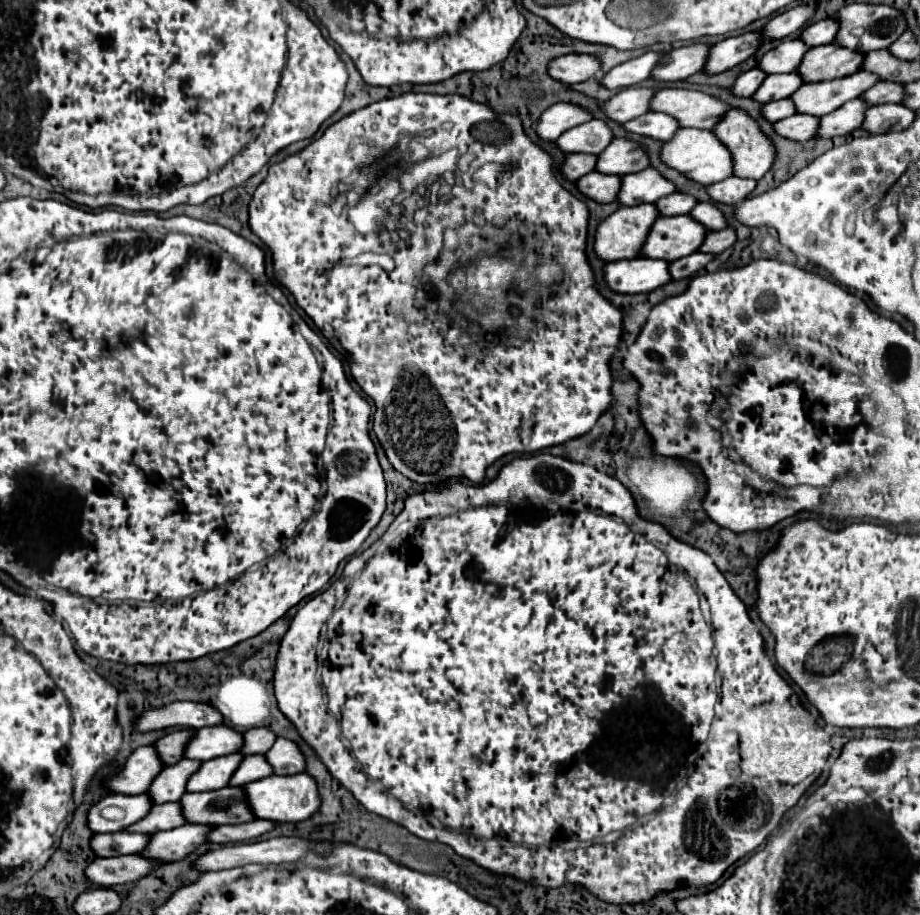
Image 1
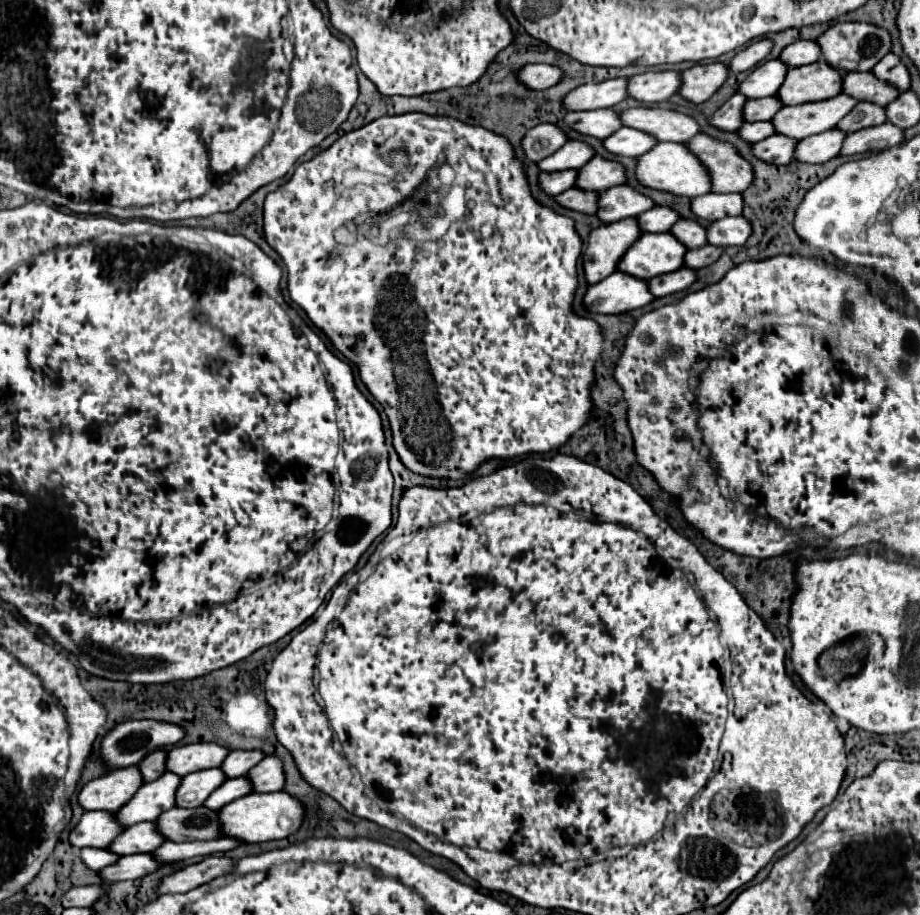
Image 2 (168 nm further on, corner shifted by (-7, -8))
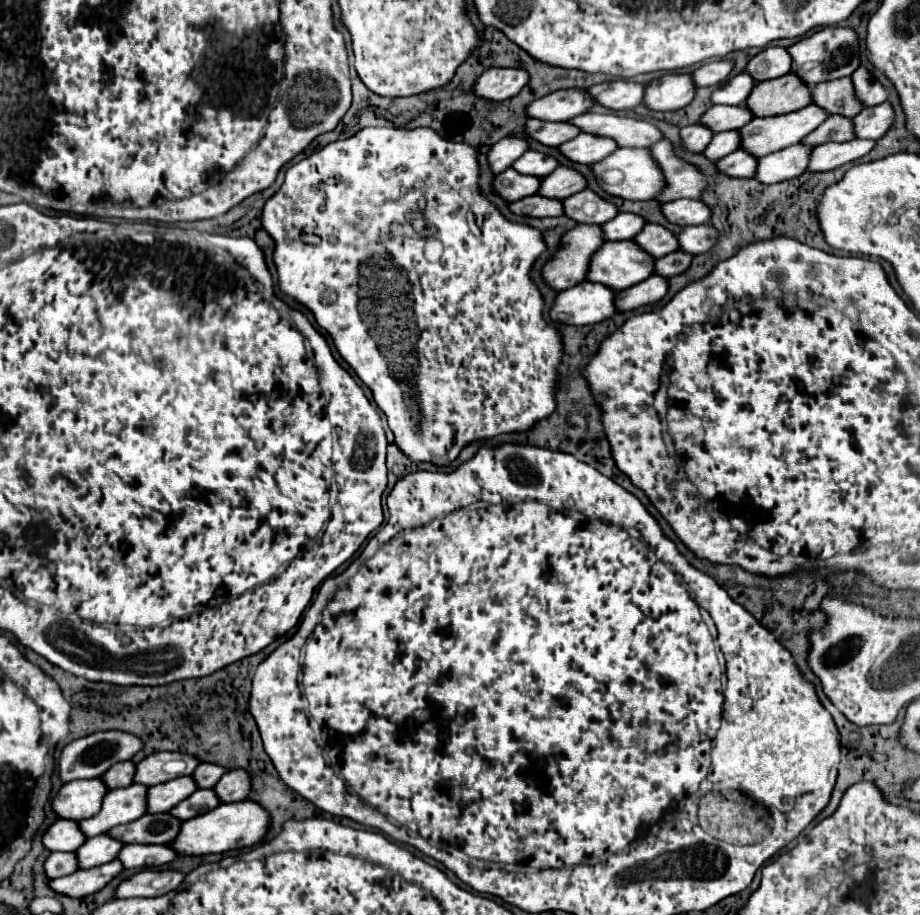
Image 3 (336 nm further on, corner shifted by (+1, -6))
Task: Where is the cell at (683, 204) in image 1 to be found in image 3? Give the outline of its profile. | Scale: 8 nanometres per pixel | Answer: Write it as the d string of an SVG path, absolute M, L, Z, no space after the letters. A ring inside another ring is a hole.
M619 213L615 219L609 223L601 225L605 241L623 241L623 239L633 239L639 235L639 231L645 227L645 219L635 213Z

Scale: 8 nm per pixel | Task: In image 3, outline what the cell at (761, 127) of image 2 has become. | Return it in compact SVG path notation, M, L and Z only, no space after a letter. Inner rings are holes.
M721 131L713 137L709 147L705 149L705 157L717 161L717 159L723 159L725 155L729 155L735 149L739 149L737 147L737 131Z

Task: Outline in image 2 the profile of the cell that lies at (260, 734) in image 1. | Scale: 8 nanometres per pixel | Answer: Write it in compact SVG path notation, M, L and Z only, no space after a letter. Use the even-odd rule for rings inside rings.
M233 751L225 757L225 761L221 763L221 771L225 773L227 779L235 779L235 777L243 777L245 773L249 773L249 769L253 765L257 765L257 761L261 761L265 755L261 751Z

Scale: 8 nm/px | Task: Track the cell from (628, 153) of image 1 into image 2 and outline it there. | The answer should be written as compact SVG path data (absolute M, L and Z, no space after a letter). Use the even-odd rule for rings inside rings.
M593 157L593 161L585 163L579 171L577 171L577 179L575 179L575 187L583 189L583 191L605 191L609 187L621 185L625 183L625 169L623 165L615 163L615 161L607 161L601 157Z

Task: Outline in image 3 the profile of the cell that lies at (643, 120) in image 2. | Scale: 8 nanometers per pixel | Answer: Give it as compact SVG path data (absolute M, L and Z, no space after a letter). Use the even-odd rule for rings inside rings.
M583 113L571 119L585 133L607 135L619 143L619 147L651 147L653 143L663 139L663 133L657 125L635 119L635 117L619 117L613 113Z

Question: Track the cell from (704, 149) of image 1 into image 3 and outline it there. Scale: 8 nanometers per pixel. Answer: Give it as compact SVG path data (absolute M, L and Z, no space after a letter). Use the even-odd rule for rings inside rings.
M617 149L607 159L593 165L593 171L597 179L601 181L601 187L621 199L633 199L633 201L647 201L661 195L665 189L665 177L661 167L655 163L649 149Z

